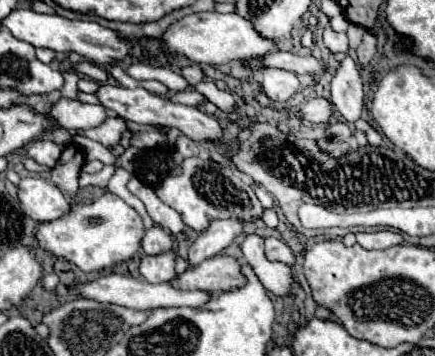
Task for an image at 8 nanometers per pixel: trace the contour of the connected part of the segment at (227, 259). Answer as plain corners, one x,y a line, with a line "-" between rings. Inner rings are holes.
214,256
204,260
198,268
186,270
180,278
172,280
178,288
206,290
210,294
242,288
248,280
240,270
240,262
234,256

